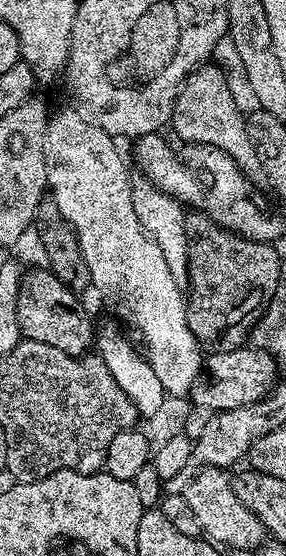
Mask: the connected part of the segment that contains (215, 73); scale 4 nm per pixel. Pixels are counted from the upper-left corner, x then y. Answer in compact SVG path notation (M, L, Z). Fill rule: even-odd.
M213 61L195 68L177 90L177 99L173 102L172 127L174 133L185 143L218 147L218 152L231 157L254 188L264 188L268 184L269 178L263 169L263 161L259 161L259 153L255 153L255 145L249 136L246 116L243 111L241 115L240 109L237 108L237 99L233 96L224 73Z

